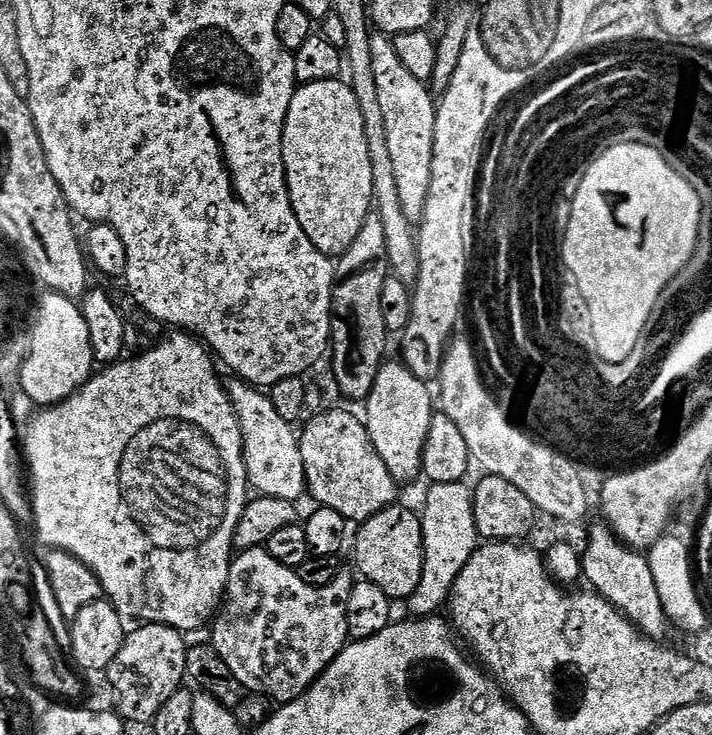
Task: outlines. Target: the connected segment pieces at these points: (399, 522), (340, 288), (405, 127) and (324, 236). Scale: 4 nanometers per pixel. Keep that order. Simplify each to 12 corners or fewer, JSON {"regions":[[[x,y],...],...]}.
{"regions":[[[397,502],[359,525],[356,564],[396,602],[424,569],[420,516]],[[371,263],[332,294],[332,372],[339,395],[367,401],[390,333],[389,273]],[[373,35],[378,102],[399,190],[427,193],[435,99]],[[351,83],[300,84],[284,123],[294,214],[354,246],[374,166]]]}

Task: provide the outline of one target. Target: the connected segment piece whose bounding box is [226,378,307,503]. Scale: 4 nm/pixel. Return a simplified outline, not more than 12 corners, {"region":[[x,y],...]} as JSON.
{"region":[[226,391],[251,491],[297,503],[307,484],[298,432],[269,393]]}

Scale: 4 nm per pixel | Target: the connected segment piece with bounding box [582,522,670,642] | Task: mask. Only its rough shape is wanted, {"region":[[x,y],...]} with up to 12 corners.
{"region":[[599,522],[582,576],[643,635],[670,627],[647,555]]}

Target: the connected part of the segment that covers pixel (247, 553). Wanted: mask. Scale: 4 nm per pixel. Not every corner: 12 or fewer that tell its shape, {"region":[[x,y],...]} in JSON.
{"region":[[245,548],[210,643],[245,693],[302,695],[349,643],[353,577]]}

